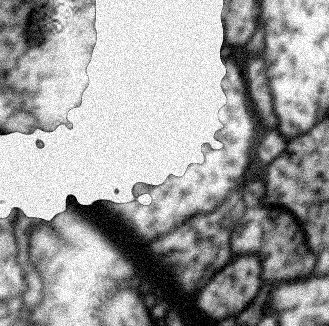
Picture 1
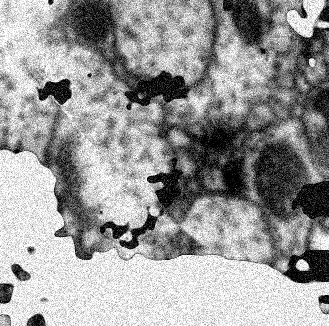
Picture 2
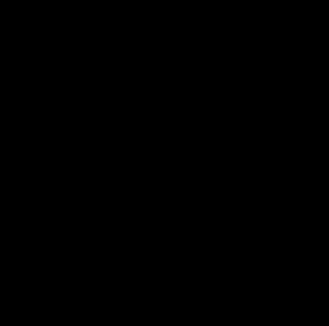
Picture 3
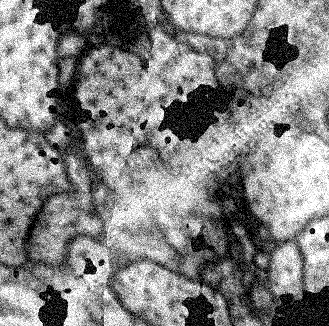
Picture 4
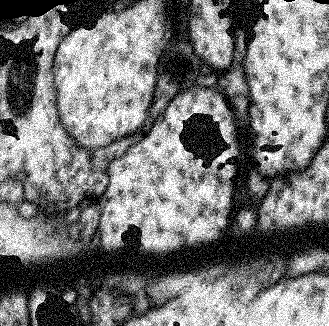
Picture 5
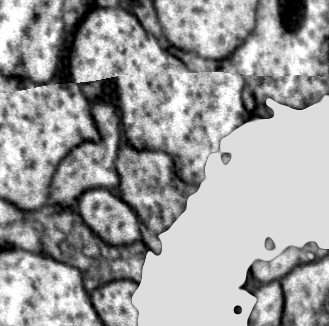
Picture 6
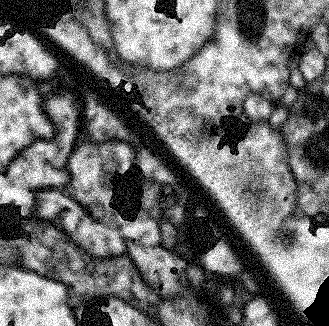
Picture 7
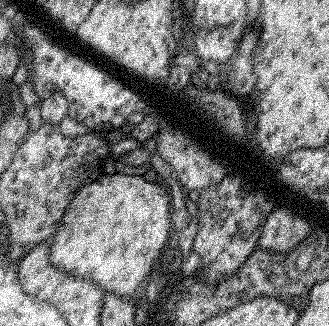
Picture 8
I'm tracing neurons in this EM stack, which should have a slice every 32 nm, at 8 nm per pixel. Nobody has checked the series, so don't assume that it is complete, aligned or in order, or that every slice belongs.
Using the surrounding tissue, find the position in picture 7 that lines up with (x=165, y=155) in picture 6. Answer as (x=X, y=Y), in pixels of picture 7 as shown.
(x=127, y=146)

